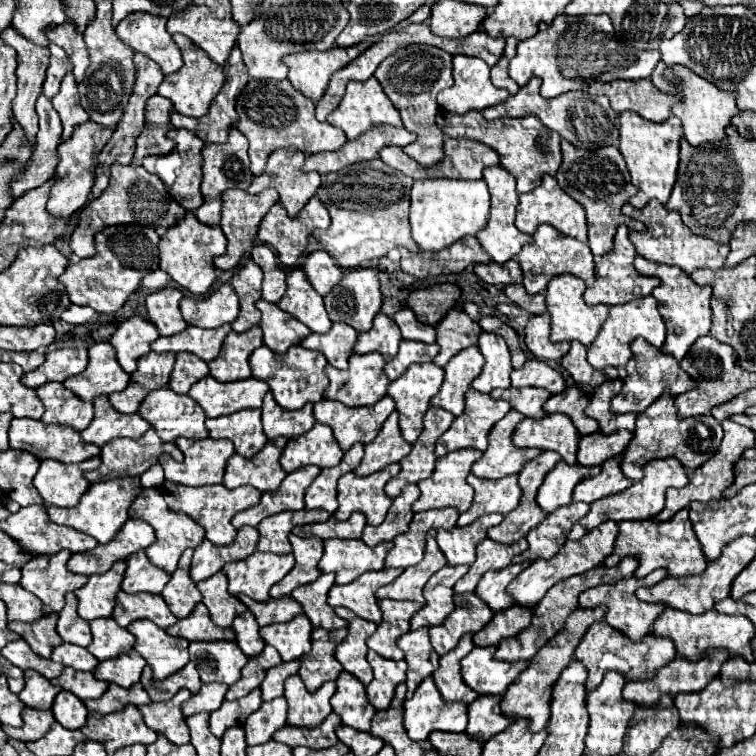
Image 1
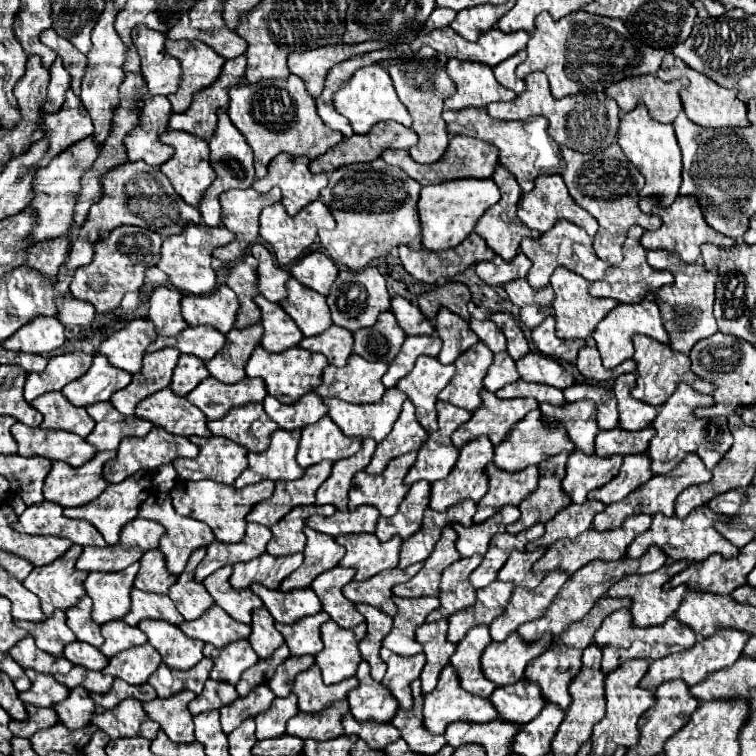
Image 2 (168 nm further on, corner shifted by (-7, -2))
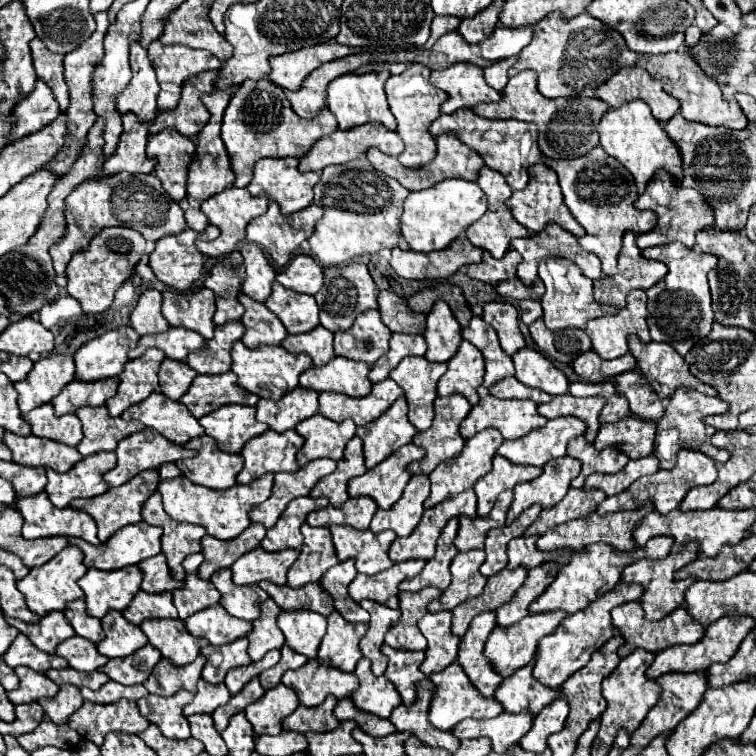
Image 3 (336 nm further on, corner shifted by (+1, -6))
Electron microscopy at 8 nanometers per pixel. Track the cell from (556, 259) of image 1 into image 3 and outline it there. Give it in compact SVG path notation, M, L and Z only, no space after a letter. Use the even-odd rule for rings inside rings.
M550 223L544 231L536 233L536 235L530 235L530 237L526 237L526 239L514 239L514 241L512 241L512 247L522 255L522 263L518 265L518 279L520 279L524 285L528 285L528 287L532 287L532 283L534 283L536 277L538 277L536 271L538 271L540 261L544 261L544 259L548 259L548 257L562 257L562 259L568 259L568 261L576 263L576 265L580 267L580 271L582 271L584 275L588 275L590 279L594 279L594 281L602 277L600 259L598 259L594 253L584 251L584 249L580 247L578 239L576 239L572 233L564 231L564 229L562 229L560 225L556 225L556 223Z

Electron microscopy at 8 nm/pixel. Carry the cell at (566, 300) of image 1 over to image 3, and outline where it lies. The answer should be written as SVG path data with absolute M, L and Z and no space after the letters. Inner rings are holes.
M550 257L550 259L542 261L540 269L538 269L538 277L546 285L546 293L544 293L540 303L542 303L542 309L544 309L544 323L550 331L568 329L568 327L584 329L590 319L596 319L596 317L618 311L616 307L596 303L594 297L592 297L592 281L588 277L584 277L580 273L580 269L574 263L566 261L566 259Z

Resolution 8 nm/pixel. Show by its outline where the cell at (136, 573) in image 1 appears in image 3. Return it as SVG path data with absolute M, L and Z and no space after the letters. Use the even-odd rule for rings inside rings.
M162 553L140 561L138 567L142 571L142 587L146 587L148 593L160 591L160 589L150 589L150 587L164 587L164 591L174 591L174 589L182 587L182 581L172 579L168 565L166 565L166 557ZM166 587L170 587L170 589L166 589Z

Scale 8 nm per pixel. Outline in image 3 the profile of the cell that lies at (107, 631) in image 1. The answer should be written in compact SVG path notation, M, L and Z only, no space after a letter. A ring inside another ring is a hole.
M110 611L102 619L102 629L104 629L104 635L106 637L96 647L108 659L128 657L136 649L140 649L140 647L144 647L148 643L148 639L140 631L140 627L128 623L122 617L120 611Z

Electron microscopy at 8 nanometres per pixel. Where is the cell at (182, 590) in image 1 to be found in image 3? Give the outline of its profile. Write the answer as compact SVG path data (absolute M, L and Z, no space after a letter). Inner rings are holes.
M194 553L188 555L184 559L184 569L186 569L186 579L184 579L184 587L172 591L174 597L174 605L178 609L178 617L186 619L196 611L208 609L212 605L216 605L220 601L220 593L214 589L212 583L202 581L196 575L196 569L200 567L200 563L204 561L202 553Z

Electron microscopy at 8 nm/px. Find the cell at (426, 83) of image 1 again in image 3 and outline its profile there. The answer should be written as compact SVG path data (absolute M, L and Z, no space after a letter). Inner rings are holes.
M414 63L410 65L404 73L394 75L386 81L386 95L388 95L388 103L390 109L398 121L398 129L396 133L402 137L402 141L406 143L404 153L398 157L398 161L404 167L422 167L424 163L430 163L436 157L436 141L430 135L428 127L430 123L440 115L440 105L446 101L446 93L442 89L436 89L430 81L430 69L422 63Z

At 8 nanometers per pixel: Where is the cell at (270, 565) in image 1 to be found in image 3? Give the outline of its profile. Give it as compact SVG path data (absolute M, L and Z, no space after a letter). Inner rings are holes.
M262 547L242 555L230 569L232 581L236 585L254 585L258 581L272 581L276 585L286 583L286 573L298 559L296 549L284 549L278 553L268 553Z

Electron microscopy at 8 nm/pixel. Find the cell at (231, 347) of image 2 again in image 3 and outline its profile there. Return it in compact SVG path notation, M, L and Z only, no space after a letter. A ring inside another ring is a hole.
M232 321L222 327L216 327L214 337L208 341L208 347L204 351L188 355L186 363L206 375L218 375L218 373L228 373L232 365L232 345L244 337L244 323Z

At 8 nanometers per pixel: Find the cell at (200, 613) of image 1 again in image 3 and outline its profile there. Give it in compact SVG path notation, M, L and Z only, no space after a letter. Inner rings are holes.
M222 605L208 607L206 611L198 611L184 621L190 635L198 639L206 639L210 645L220 647L228 645L240 637L246 637L252 631L250 621L240 621L224 611Z

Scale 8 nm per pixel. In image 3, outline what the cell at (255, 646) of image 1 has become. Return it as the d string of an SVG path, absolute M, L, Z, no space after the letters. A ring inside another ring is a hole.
M266 599L260 605L260 619L252 621L252 631L248 633L248 655L252 661L260 661L268 651L280 649L284 645L284 635L276 625L278 613L280 609L276 603L272 603L272 599Z

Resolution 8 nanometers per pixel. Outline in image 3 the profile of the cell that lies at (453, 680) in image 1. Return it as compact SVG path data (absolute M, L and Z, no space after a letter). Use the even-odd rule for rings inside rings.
M496 613L476 615L458 647L458 663L462 665L472 685L480 691L480 695L486 697L492 697L492 693L502 681L502 677L490 667L490 663L482 655L484 643L494 627L496 627Z

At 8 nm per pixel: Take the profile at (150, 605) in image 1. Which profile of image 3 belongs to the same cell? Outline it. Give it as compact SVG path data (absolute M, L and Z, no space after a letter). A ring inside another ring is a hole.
M138 591L132 599L132 603L122 611L124 619L128 619L130 623L142 623L146 619L178 619L176 607L172 603L172 595L170 593L158 593L158 595L150 595L144 591Z

